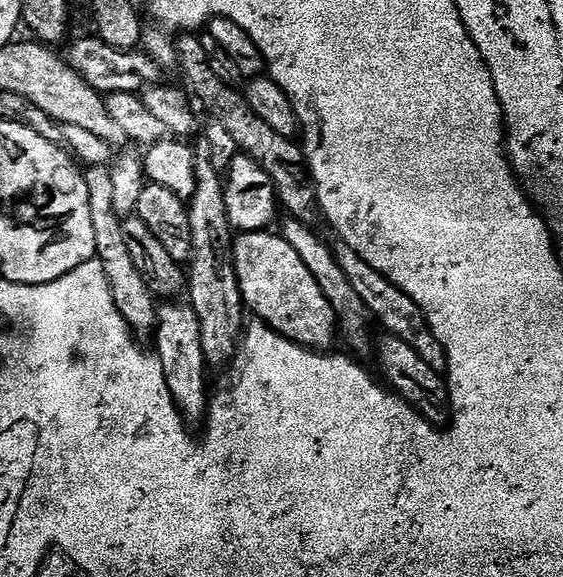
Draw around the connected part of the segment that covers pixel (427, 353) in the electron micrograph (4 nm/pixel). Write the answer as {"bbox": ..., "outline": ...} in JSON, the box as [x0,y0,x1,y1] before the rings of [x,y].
{"bbox":[332,241,449,373],"outline":[[[340,241],[334,242],[332,249],[333,256],[339,261],[339,269],[343,269],[343,274],[346,275],[347,281],[351,281],[355,293],[359,293],[359,297],[363,297],[363,305],[367,305],[367,309],[371,309],[374,320],[380,326],[382,323],[388,334],[415,349],[415,353],[427,365],[431,365],[431,369],[440,373],[444,372],[449,365],[445,350],[443,345],[439,345],[433,330],[429,328],[427,317],[419,309],[419,305],[415,305],[415,301],[411,301],[411,297],[407,297],[407,293],[403,293],[395,284],[387,281],[387,277],[383,273],[371,269],[371,265],[367,265],[367,261],[363,261],[363,257],[359,257],[359,253],[355,253],[355,249],[351,249]]]}

